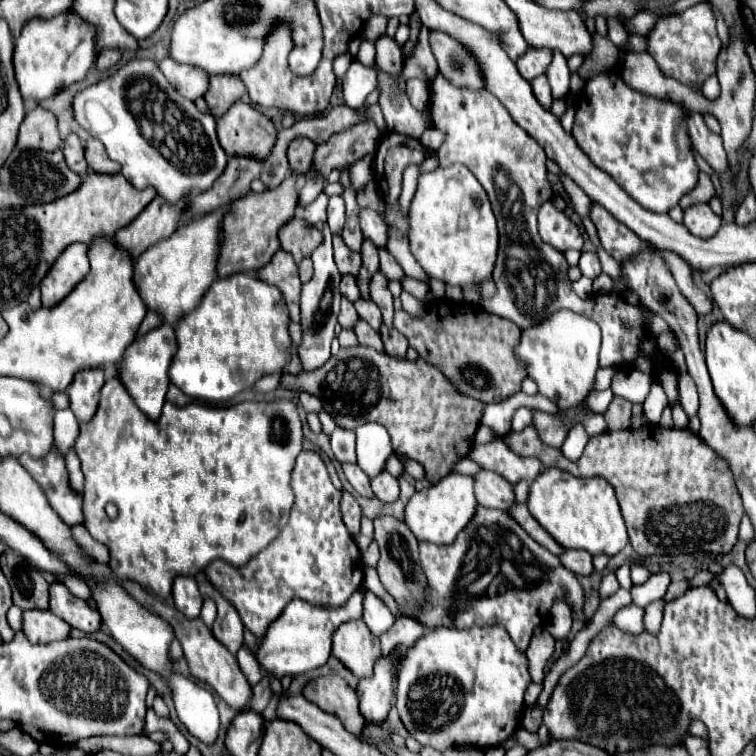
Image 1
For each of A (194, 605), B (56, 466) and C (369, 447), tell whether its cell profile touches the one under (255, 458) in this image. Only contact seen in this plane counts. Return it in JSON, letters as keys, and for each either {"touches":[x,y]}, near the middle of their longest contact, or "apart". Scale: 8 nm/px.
{"A":{"touches":[177,576]},"B":{"touches":[82,509]},"C":"apart"}

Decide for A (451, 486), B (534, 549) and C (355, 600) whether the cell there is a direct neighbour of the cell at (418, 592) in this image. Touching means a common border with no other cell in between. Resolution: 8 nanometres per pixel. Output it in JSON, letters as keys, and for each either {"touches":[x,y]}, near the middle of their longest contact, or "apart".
{"A":{"touches":[410,530]},"B":{"touches":[425,575]},"C":"apart"}

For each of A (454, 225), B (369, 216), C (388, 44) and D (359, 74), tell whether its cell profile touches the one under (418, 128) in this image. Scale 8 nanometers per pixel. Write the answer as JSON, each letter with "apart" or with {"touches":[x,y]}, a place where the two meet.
{"A":"apart","B":"apart","C":{"touches":[383,70]},"D":{"touches":[377,77]}}

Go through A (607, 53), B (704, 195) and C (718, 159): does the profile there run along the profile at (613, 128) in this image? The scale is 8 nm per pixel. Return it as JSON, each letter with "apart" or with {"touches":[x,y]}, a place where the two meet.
{"A":{"touches":[602,71]},"B":{"touches":[690,189]},"C":{"touches":[688,132]}}

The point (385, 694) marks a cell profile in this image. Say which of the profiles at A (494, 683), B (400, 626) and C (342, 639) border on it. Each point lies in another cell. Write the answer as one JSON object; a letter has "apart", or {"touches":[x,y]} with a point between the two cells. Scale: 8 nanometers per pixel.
{"A":{"touches":[394,693]},"B":{"touches":[394,646]},"C":{"touches":[372,668]}}

